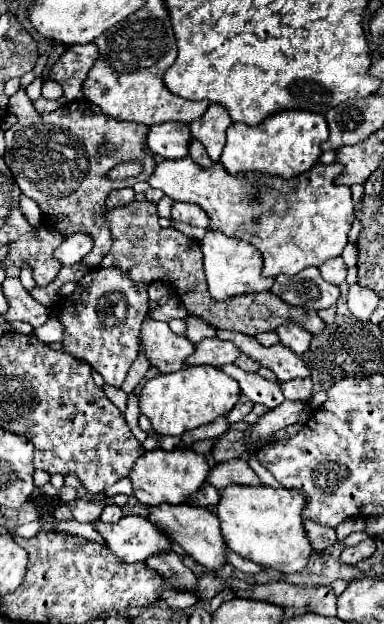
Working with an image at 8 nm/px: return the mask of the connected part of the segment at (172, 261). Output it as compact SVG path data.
M130 202L124 208L106 210L104 214L108 218L108 228L112 230L112 250L108 256L104 256L102 264L104 268L116 266L120 268L130 280L134 282L168 282L176 288L176 296L188 310L188 316L200 318L208 322L210 326L218 330L234 330L248 336L254 336L258 332L270 332L286 322L300 324L310 334L320 334L324 330L324 322L318 316L316 310L304 310L298 306L290 306L272 292L260 292L260 294L244 294L238 298L230 298L226 302L216 302L204 282L204 268L202 268L202 252L196 240L184 236L176 228L160 228L156 204L152 202Z

